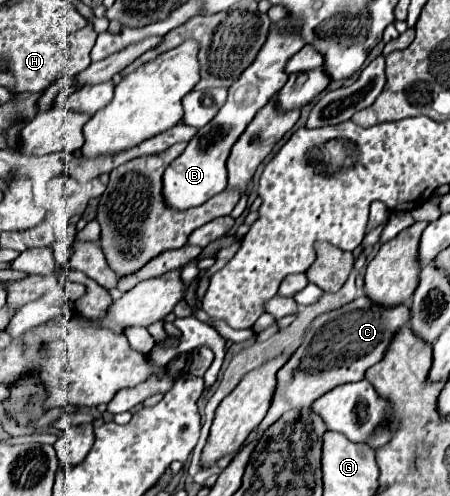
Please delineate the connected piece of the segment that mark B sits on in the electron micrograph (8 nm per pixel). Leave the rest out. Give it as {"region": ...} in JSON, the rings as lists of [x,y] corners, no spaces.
{"region":[[[280,21],[272,25],[272,33],[268,35],[268,41],[264,43],[264,49],[258,53],[256,61],[230,87],[228,99],[224,107],[218,111],[218,115],[208,125],[204,125],[196,133],[196,137],[192,137],[184,153],[176,157],[164,171],[162,199],[168,207],[176,211],[186,211],[190,207],[198,207],[206,203],[210,197],[226,189],[226,161],[230,147],[244,133],[248,123],[258,113],[258,109],[262,109],[268,103],[268,99],[284,87],[284,83],[288,81],[288,75],[284,73],[284,65],[288,57],[292,57],[296,51],[304,47],[300,45],[300,37],[284,37],[284,33],[276,33],[276,25],[280,25]]]}

